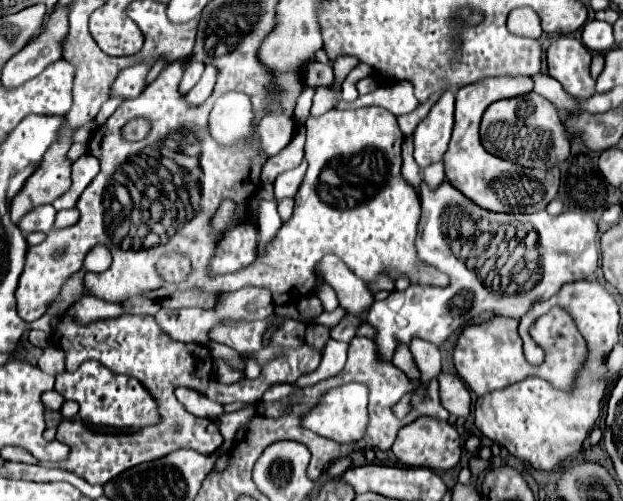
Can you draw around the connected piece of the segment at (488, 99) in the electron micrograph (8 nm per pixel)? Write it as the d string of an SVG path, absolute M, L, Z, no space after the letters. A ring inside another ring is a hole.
M494 76L484 78L480 82L468 84L456 92L456 122L448 152L444 154L444 168L446 180L460 190L468 200L488 212L514 212L514 214L530 214L544 210L558 194L560 172L558 168L550 170L530 170L518 164L500 160L488 154L478 136L478 124L482 120L484 110L500 100L500 98L514 98L520 94L528 94L534 88L530 76Z

